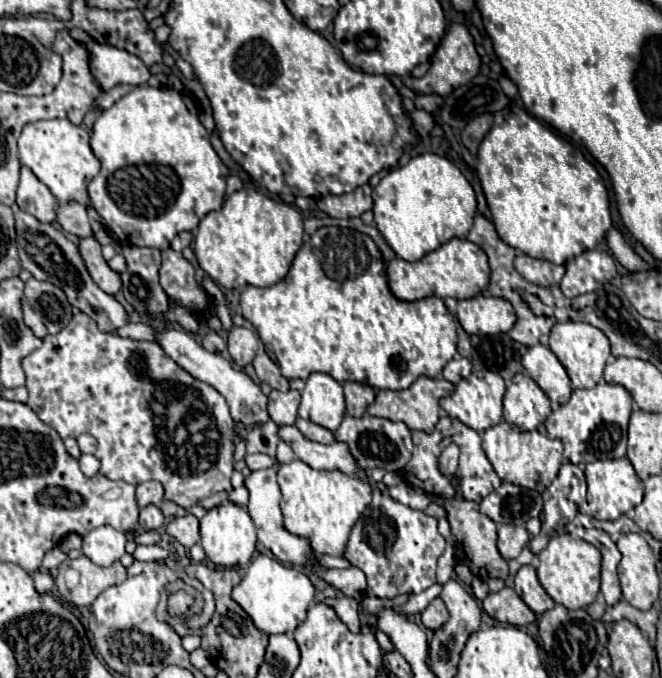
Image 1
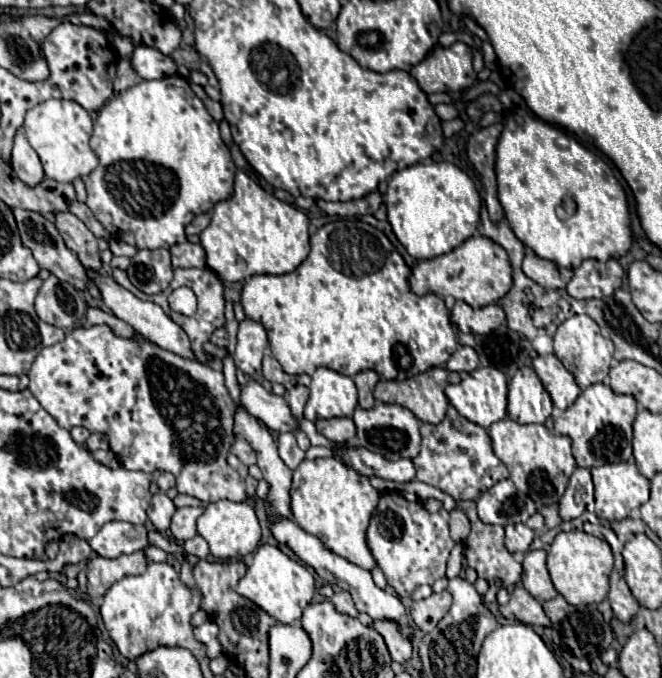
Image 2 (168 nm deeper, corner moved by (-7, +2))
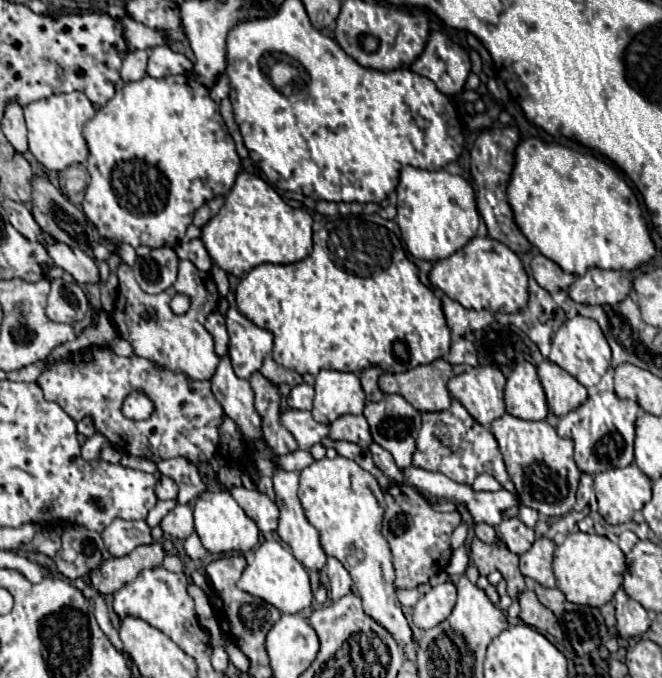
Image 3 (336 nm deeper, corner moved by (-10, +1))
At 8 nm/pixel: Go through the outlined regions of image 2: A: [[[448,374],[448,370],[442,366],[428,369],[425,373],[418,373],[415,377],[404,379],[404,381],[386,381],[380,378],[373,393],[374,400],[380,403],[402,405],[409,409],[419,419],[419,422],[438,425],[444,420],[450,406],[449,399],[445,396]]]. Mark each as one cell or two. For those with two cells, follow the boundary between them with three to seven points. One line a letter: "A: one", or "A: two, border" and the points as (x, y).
A: one

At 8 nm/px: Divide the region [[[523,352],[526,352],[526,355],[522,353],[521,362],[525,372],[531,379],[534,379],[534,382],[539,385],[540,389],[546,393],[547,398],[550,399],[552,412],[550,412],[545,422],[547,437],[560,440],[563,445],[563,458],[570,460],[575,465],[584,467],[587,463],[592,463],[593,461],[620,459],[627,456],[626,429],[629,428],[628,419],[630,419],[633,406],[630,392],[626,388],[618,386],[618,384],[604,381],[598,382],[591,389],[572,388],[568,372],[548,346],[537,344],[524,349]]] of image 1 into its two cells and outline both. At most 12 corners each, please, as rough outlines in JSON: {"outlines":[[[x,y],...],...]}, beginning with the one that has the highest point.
{"outlines":[[[548,346],[524,349],[525,372],[551,410],[568,402],[568,372]],[[604,381],[573,388],[547,437],[581,467],[627,456],[633,406]]]}

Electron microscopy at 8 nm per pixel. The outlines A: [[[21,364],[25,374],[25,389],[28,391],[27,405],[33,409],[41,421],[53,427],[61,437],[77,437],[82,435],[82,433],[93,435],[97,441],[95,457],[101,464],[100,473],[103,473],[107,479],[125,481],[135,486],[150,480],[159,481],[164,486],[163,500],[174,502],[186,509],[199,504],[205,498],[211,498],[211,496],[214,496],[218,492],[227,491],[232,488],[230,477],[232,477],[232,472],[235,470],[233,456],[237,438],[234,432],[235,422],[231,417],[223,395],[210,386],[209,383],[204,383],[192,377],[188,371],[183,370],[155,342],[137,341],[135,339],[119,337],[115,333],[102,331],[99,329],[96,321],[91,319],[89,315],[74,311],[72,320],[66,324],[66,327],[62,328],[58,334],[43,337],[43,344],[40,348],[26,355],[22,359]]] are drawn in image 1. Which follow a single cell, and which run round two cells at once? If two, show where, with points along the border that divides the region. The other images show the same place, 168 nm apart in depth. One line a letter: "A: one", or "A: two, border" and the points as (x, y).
A: one

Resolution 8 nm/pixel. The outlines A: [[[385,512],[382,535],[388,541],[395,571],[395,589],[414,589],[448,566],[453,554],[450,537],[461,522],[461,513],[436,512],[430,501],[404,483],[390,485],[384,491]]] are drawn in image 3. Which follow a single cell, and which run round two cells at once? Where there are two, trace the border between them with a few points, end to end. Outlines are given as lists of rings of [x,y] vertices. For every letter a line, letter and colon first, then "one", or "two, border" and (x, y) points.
A: one

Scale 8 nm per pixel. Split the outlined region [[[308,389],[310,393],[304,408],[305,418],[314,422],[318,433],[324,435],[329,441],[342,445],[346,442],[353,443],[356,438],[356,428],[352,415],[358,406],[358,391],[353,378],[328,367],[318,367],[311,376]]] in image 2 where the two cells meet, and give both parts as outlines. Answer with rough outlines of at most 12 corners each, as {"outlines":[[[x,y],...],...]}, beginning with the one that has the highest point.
{"outlines":[[[318,367],[304,414],[311,422],[352,418],[353,378]],[[352,418],[314,422],[318,433],[334,443],[353,443]]]}

